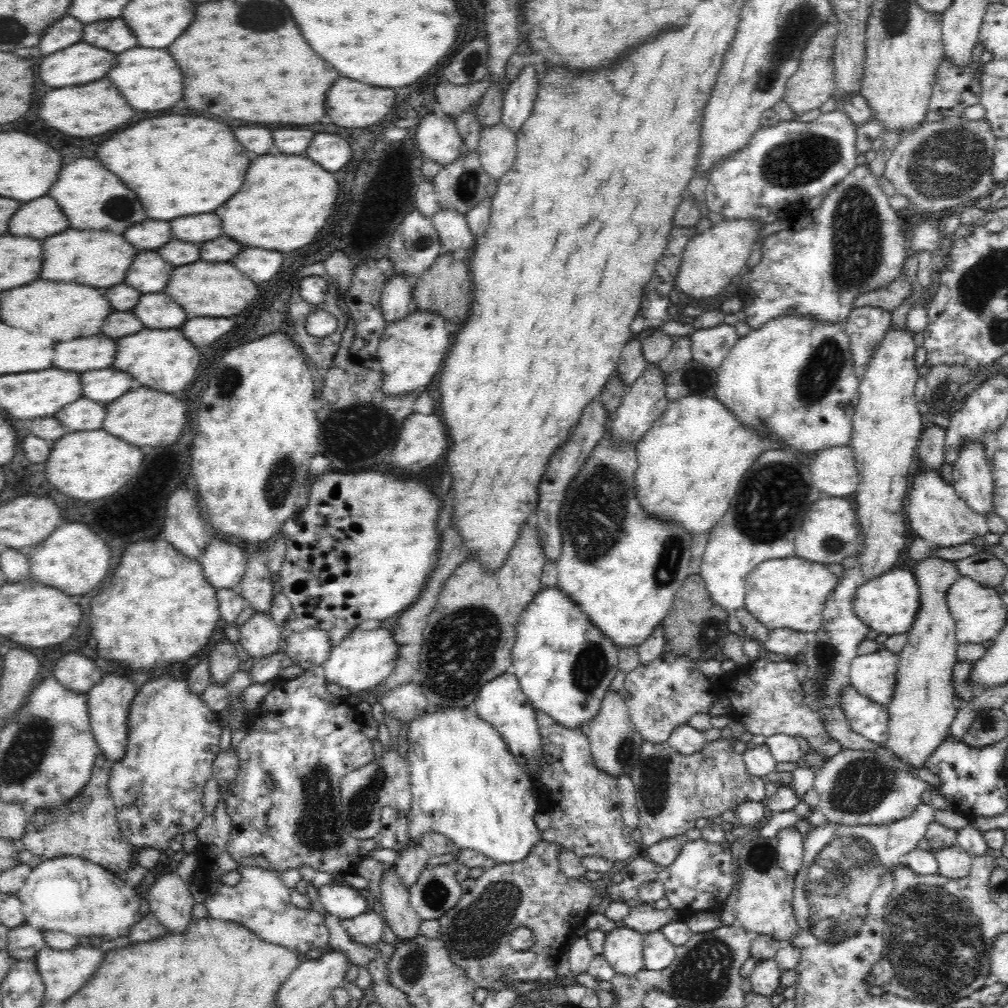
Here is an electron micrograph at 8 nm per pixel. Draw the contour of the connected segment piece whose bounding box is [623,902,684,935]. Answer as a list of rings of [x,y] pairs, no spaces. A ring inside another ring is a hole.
[[[640,902],[629,910],[629,913],[623,918],[623,922],[624,925],[645,935],[659,931],[667,922],[678,921],[683,918],[683,914],[669,907],[656,909],[653,903]]]

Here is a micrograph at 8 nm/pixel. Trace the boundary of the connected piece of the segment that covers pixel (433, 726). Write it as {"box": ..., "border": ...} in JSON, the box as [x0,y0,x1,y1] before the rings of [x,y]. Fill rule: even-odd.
{"box":[405,702,542,864],"border":[[[474,702],[470,706],[466,705],[465,707],[438,705],[431,711],[426,708],[423,713],[412,718],[410,724],[408,724],[408,733],[405,736],[408,741],[405,762],[408,765],[411,786],[411,801],[407,815],[407,821],[410,823],[408,835],[410,835],[410,841],[415,841],[416,839],[420,839],[426,831],[436,831],[451,838],[454,844],[461,849],[474,849],[479,853],[486,854],[496,864],[518,862],[529,853],[529,850],[536,842],[541,840],[542,832],[536,829],[536,825],[534,825],[534,814],[542,807],[542,801],[538,795],[537,787],[533,785],[531,777],[526,771],[522,770],[520,763],[517,763],[517,759],[510,753],[504,737],[498,733],[498,730],[494,726],[490,725],[490,722],[484,721],[478,715],[478,711],[473,709],[473,705]]]}

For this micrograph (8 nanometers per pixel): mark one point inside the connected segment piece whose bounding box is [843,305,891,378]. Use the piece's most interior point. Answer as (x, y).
(865, 326)

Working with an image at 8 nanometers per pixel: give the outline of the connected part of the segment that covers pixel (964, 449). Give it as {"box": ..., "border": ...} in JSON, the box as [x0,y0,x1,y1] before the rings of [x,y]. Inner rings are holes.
{"box":[953,441,994,516],"border":[[[970,441],[961,446],[958,458],[953,462],[953,488],[956,490],[958,497],[966,502],[970,509],[976,510],[980,515],[986,516],[992,508],[992,494],[994,494],[994,484],[992,484],[992,475],[988,457],[984,450],[983,441]]]}

